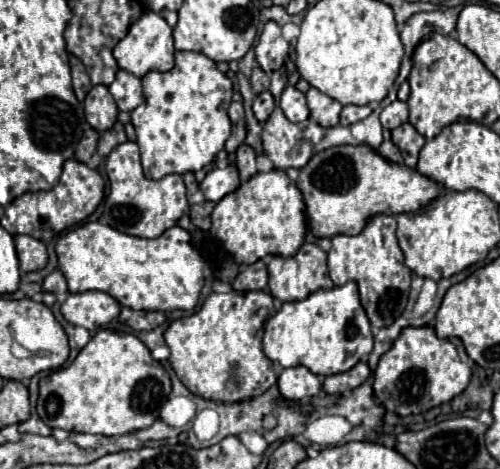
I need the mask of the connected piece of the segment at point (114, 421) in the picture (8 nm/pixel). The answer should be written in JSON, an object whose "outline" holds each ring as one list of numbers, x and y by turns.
{"outline":[[99,330,89,340,89,344,79,352,79,356,73,360,69,368,55,370,51,374,39,382,37,414,49,428,63,428,67,432,123,436,149,428,159,418,159,410,171,394,169,374,163,370,163,366,157,360,151,358,149,348,137,336,119,334,113,330]]}

